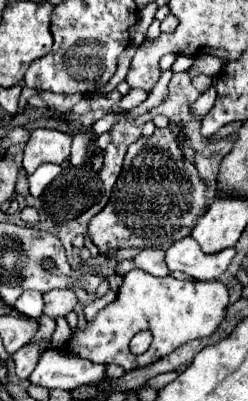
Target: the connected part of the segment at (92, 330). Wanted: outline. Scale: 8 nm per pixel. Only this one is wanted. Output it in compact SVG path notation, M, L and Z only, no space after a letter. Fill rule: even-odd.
M136 268L124 276L118 298L112 304L102 308L92 322L86 322L84 330L80 330L78 326L72 328L70 338L64 342L64 350L72 356L80 356L96 364L116 364L122 366L126 372L136 370L168 356L178 346L190 340L212 336L226 316L228 302L228 288L218 280L188 282L176 280L172 276L154 278L148 272ZM142 330L152 332L154 340L146 354L134 356L128 344L132 336Z

